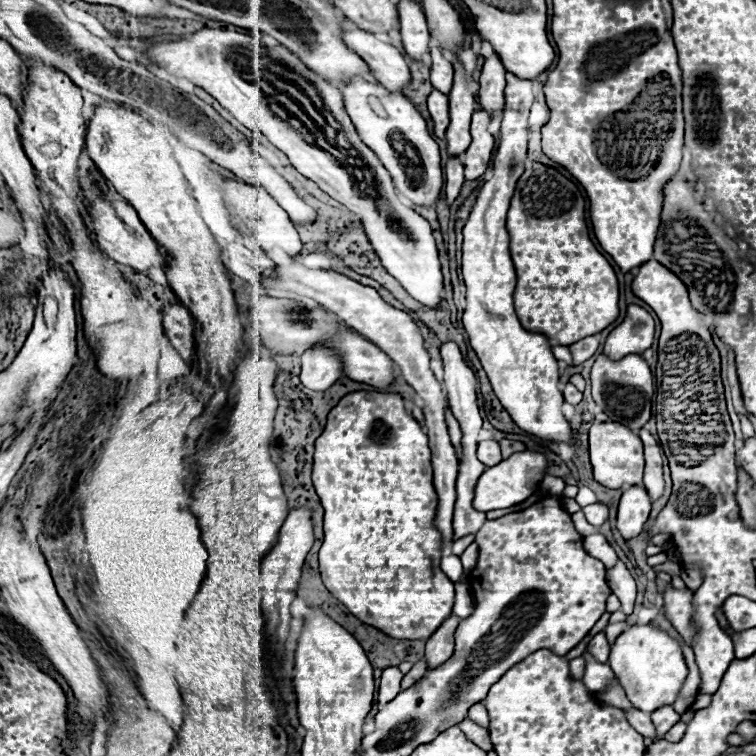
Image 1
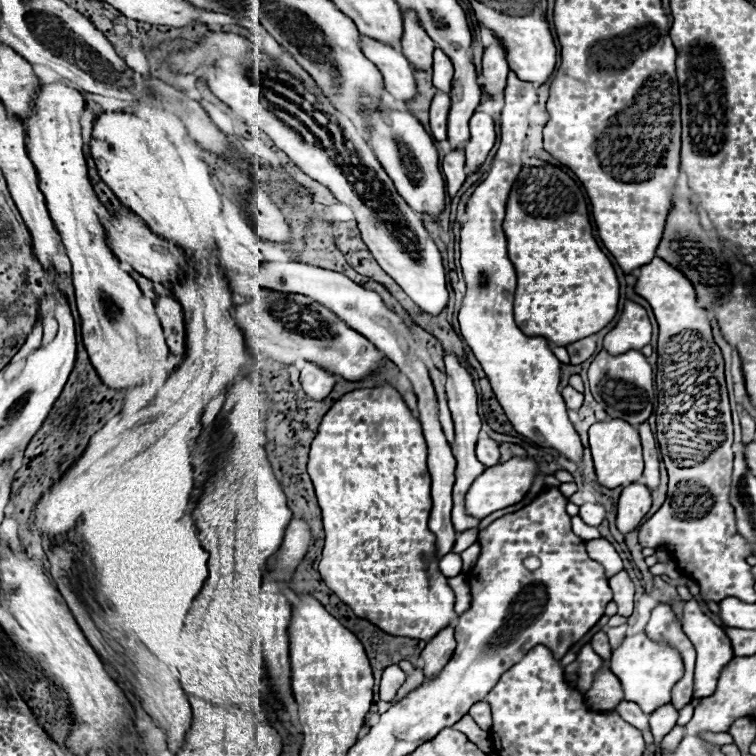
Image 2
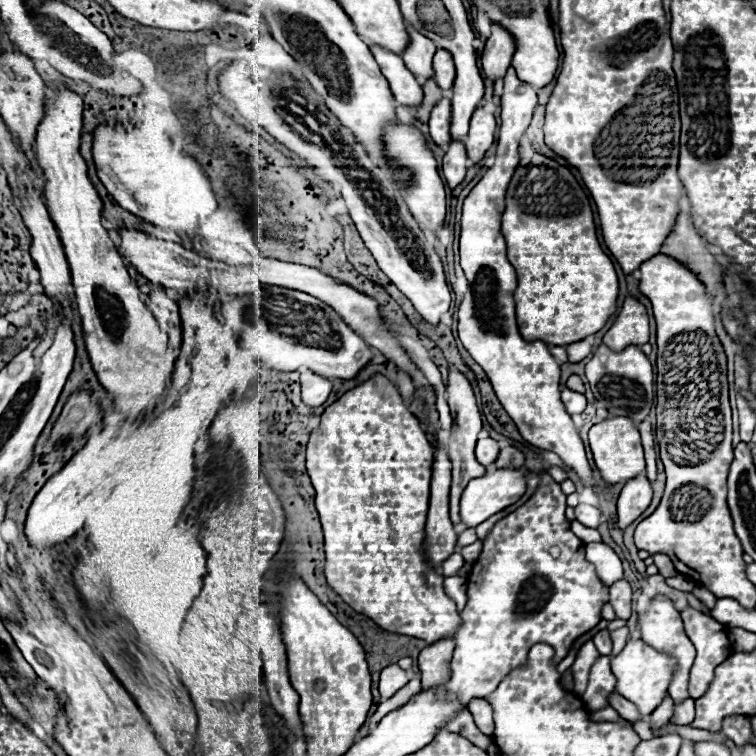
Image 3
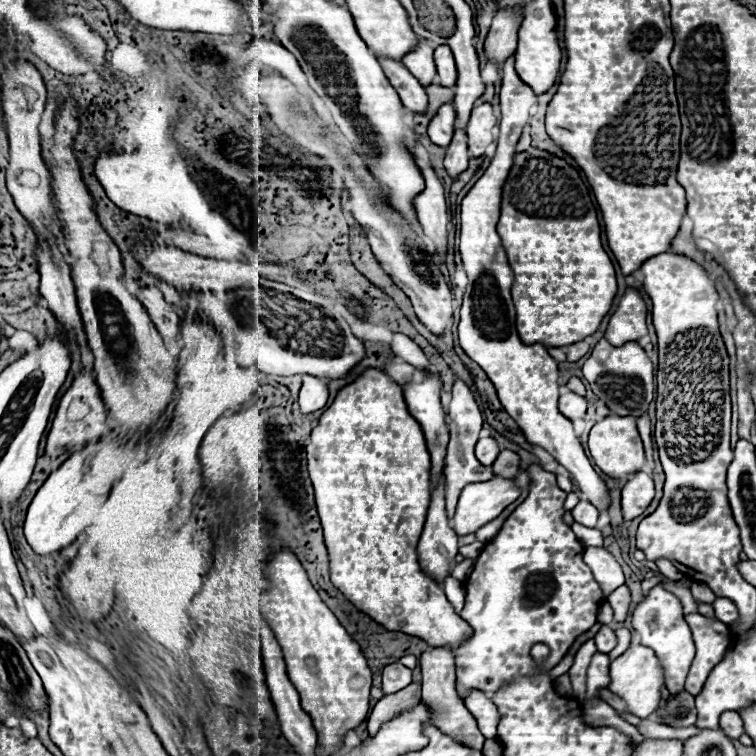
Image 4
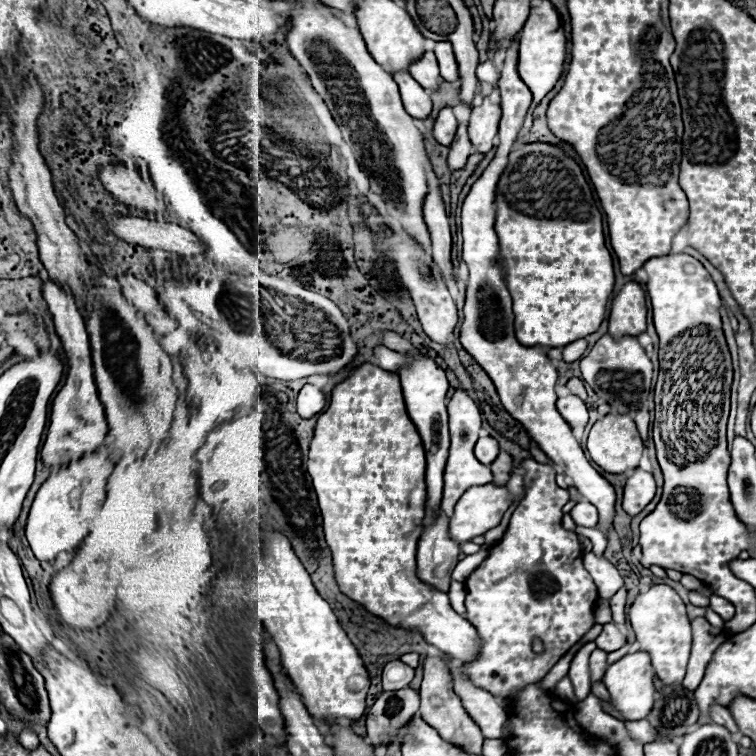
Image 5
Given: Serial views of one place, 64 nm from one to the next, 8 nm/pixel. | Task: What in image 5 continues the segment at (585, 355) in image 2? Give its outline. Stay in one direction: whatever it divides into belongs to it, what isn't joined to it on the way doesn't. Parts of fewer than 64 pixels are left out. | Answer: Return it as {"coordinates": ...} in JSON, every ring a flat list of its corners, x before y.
{"coordinates":[[576,340,576,342,572,342,570,346,566,346,564,348,564,360,566,362,574,362,574,360,580,360,582,358,582,354,586,352,586,340]]}

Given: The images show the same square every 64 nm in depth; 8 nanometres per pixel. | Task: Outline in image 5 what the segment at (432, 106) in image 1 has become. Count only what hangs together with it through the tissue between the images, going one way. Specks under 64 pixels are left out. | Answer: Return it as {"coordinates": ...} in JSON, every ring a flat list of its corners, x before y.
{"coordinates":[[442,108,442,112,438,114,438,118,434,122,432,136,436,138,438,144,450,146,454,134,456,134,456,128,458,128,458,122,456,122,456,116,454,116,452,108]]}

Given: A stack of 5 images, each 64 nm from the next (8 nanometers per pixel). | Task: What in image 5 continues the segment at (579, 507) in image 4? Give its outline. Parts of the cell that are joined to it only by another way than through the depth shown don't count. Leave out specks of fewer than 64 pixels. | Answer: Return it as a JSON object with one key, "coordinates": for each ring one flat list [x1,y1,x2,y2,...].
{"coordinates":[[578,502,572,512,570,512,572,520,578,526,586,526,586,528,594,528,598,524,598,512,590,502]]}

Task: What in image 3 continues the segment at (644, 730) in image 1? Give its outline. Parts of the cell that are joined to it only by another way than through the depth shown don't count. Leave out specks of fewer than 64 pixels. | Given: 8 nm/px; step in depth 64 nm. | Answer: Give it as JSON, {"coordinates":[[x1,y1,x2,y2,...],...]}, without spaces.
{"coordinates":[[618,694,610,696,610,706,620,714,622,720,626,720,626,722,630,722,630,724,636,724,638,720,642,720,642,714,638,712,638,708,636,708,632,702,628,702,626,698,618,696]]}

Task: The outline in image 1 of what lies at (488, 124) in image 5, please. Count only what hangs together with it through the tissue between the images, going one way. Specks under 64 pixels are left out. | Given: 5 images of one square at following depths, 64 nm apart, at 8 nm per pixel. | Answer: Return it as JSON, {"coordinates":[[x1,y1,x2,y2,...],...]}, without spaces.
{"coordinates":[[474,112,472,116,472,144,470,148,466,150,466,154,462,156,464,160,464,176,466,176,466,184,472,182,472,180,478,180,486,168,488,168,488,162,490,162,490,154,492,154,492,148,494,148,494,138,492,134,488,132,488,122,490,122,490,116,486,112]]}

